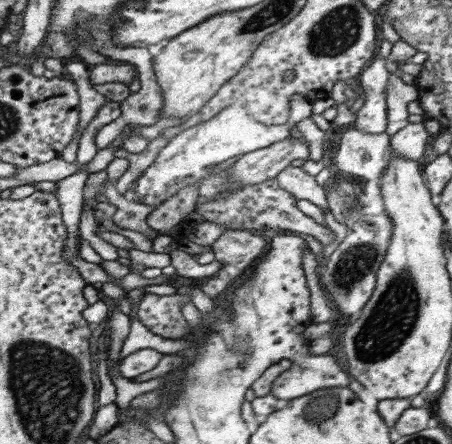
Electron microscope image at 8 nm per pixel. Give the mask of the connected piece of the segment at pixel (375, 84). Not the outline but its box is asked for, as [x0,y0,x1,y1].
[353,57,389,133]

